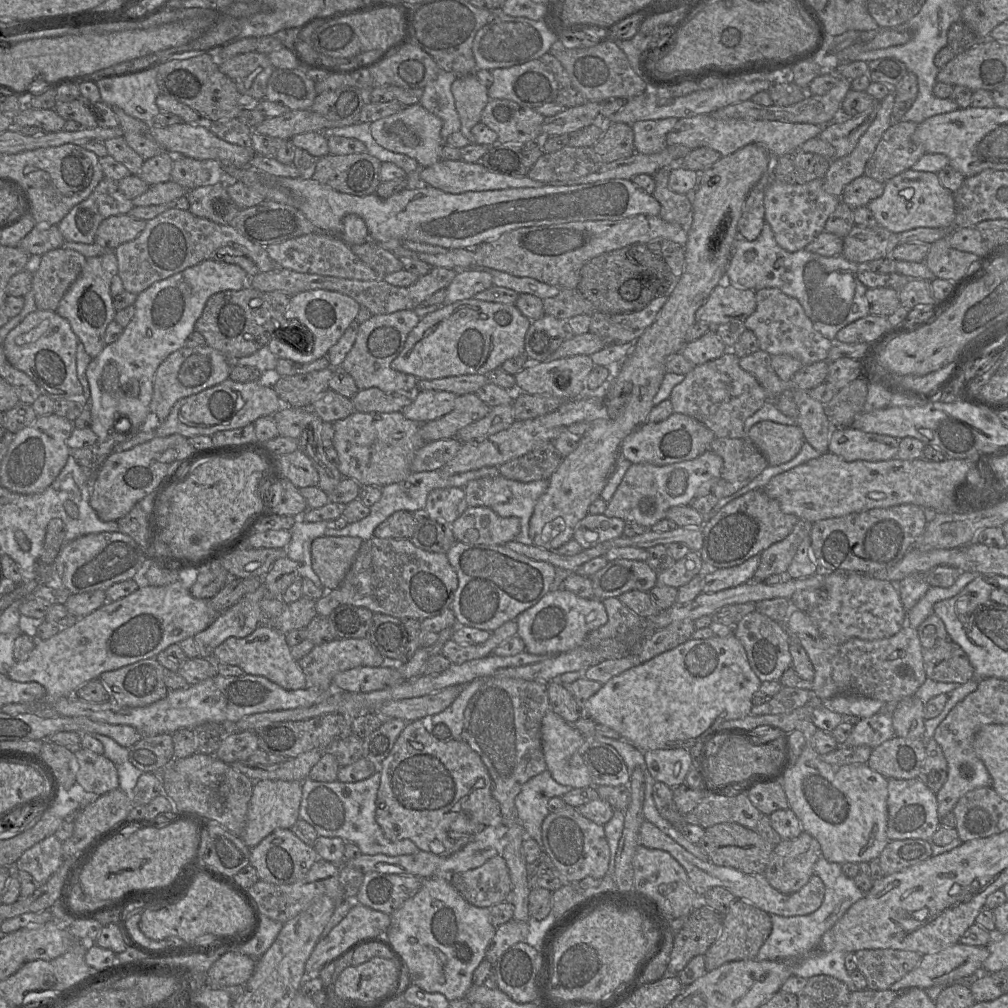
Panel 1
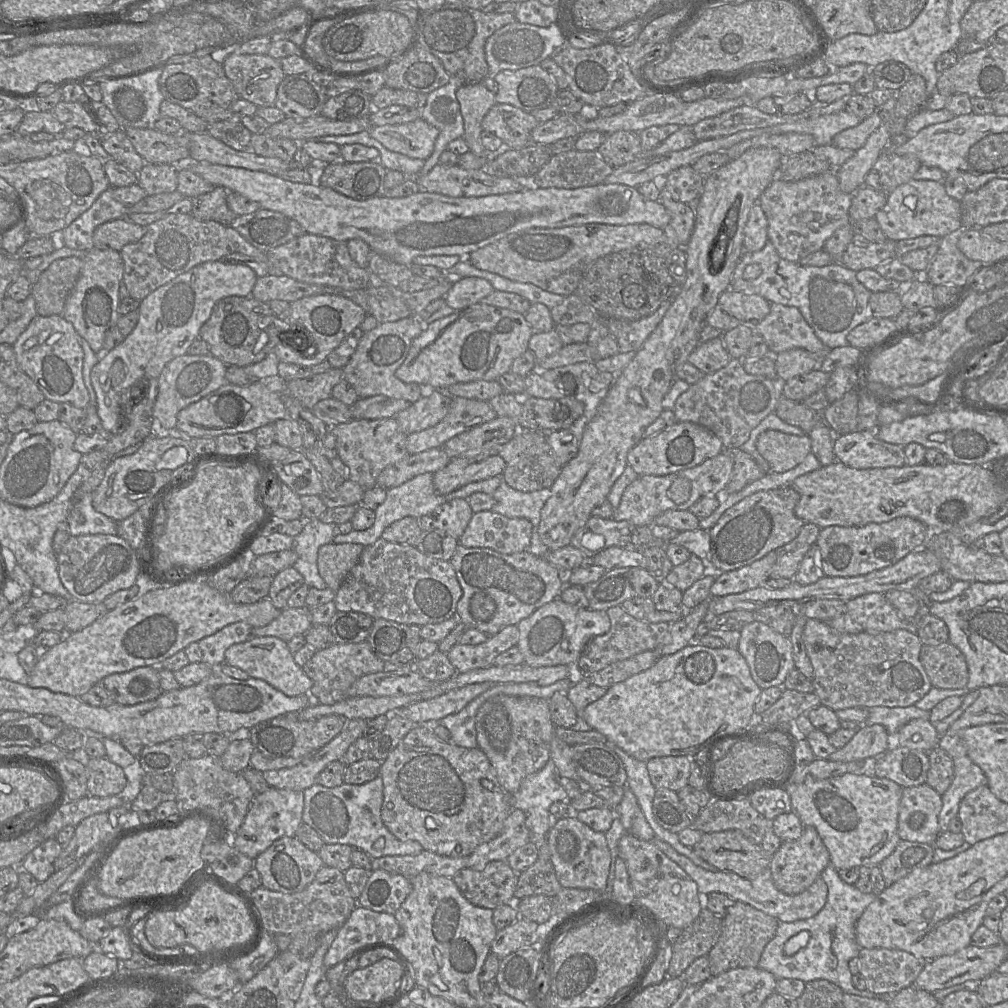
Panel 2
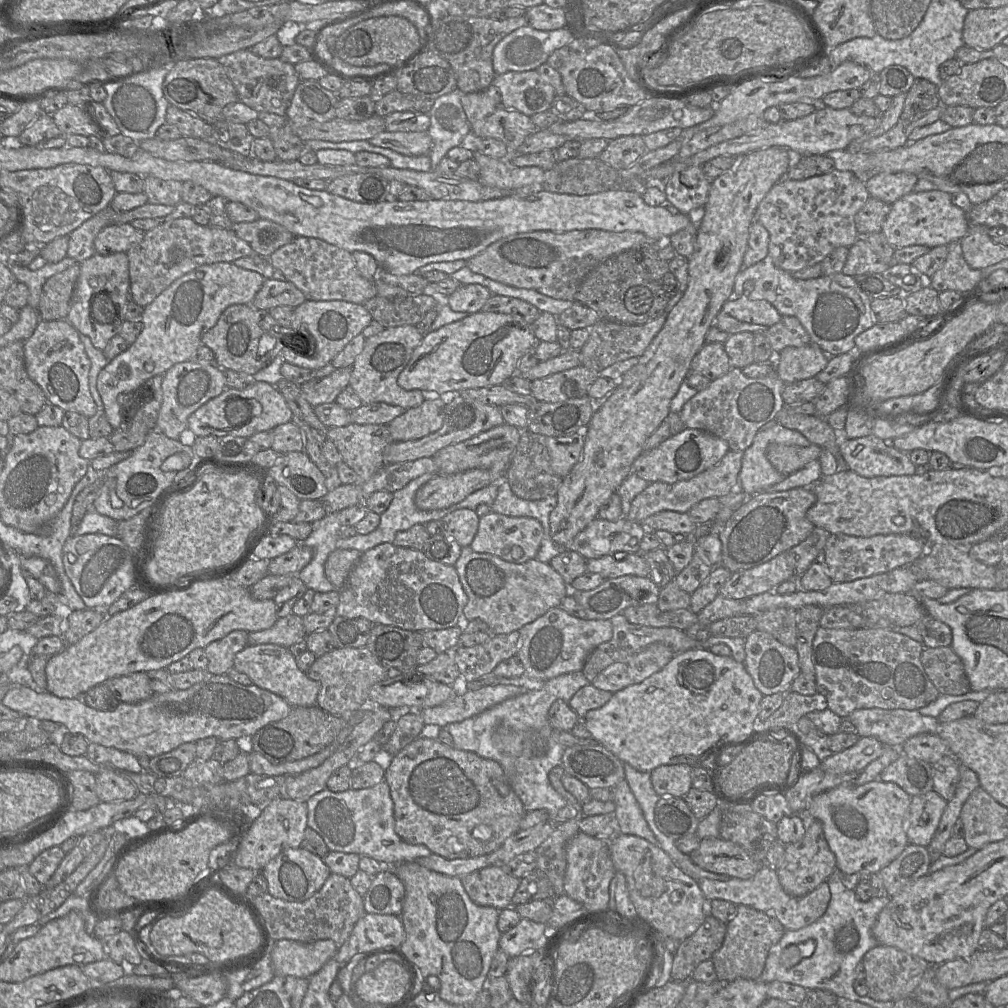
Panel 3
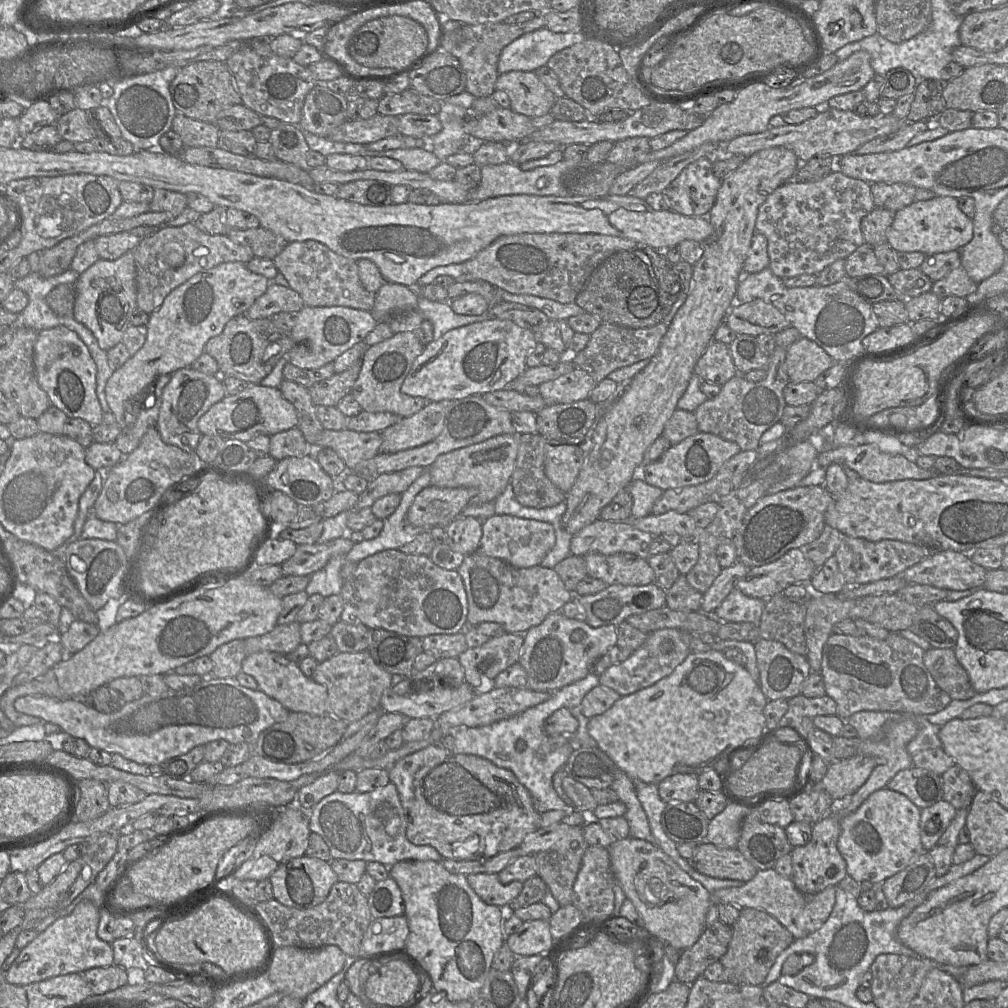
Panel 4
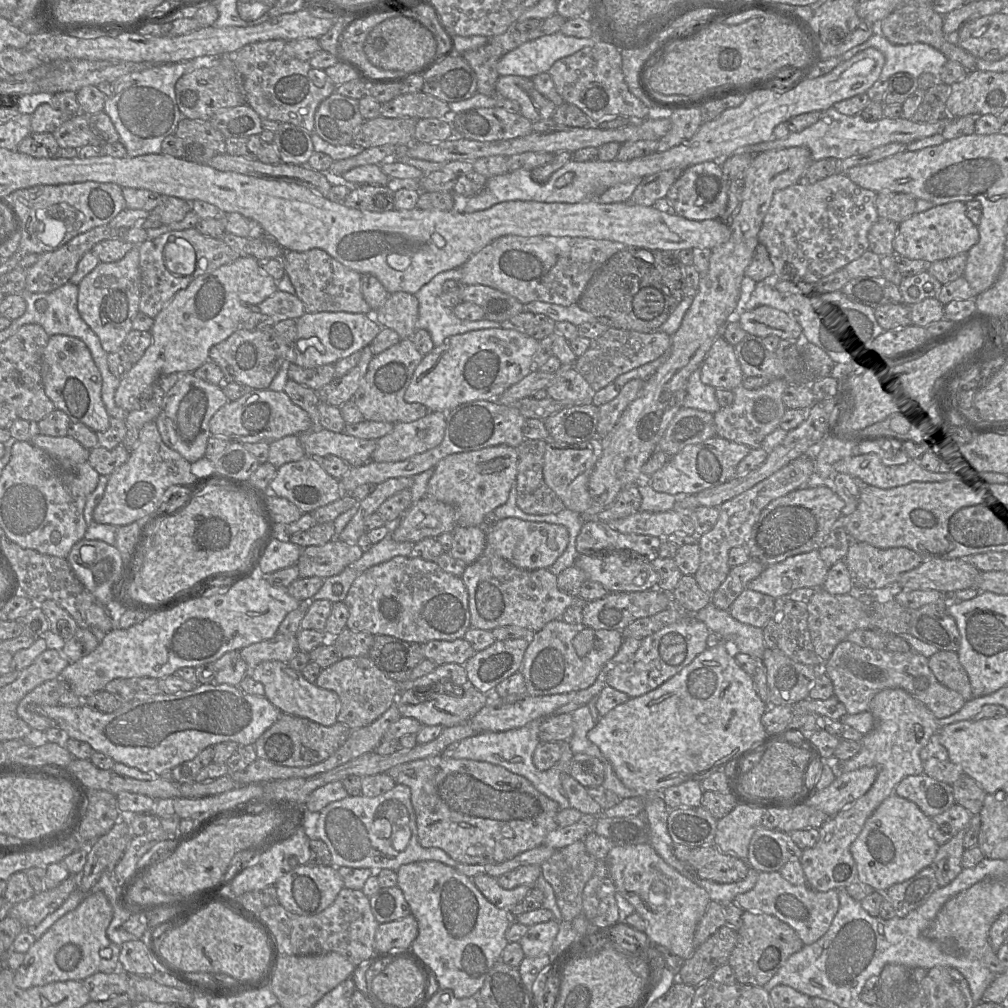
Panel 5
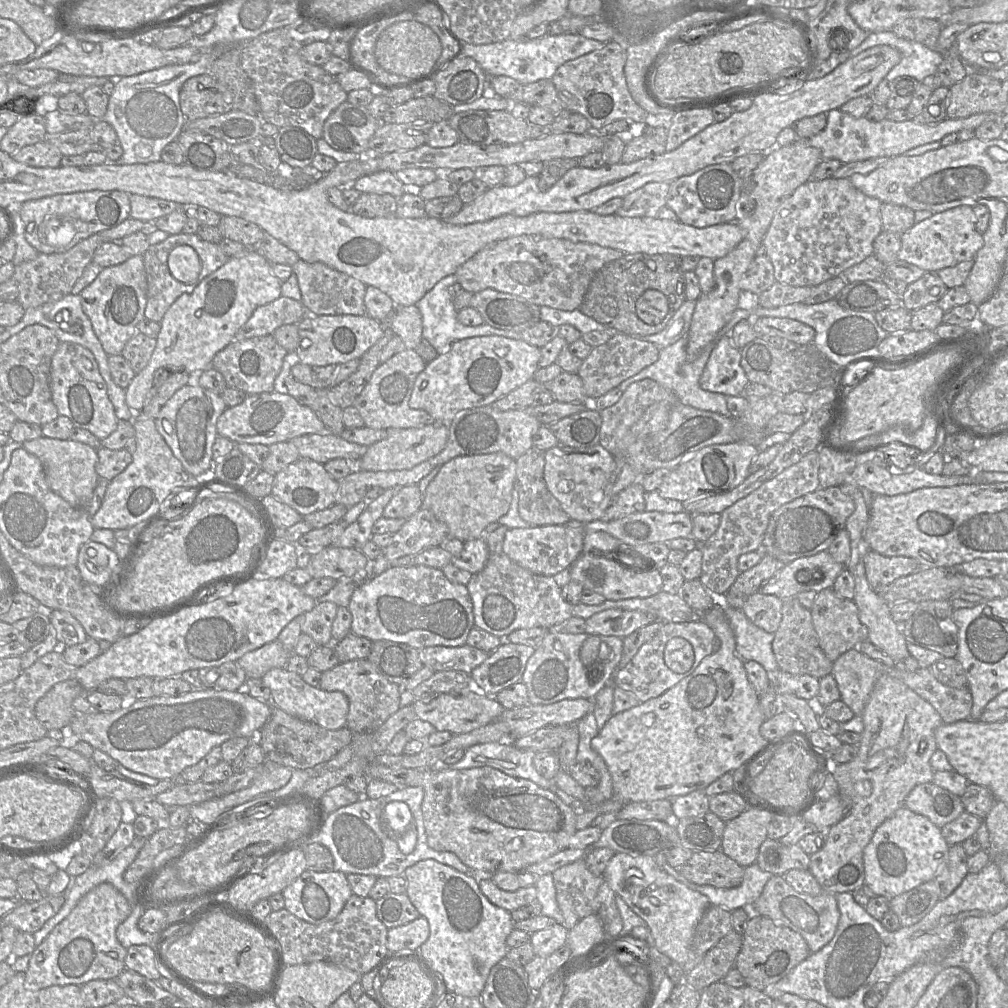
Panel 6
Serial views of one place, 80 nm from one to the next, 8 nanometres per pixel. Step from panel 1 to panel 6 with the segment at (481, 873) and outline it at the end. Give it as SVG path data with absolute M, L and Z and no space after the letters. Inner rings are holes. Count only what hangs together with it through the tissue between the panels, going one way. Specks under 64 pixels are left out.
M479 875L479 887L482 893L496 906L511 912L530 904L537 899L535 885L520 888L516 891L500 889L492 880L493 875Z

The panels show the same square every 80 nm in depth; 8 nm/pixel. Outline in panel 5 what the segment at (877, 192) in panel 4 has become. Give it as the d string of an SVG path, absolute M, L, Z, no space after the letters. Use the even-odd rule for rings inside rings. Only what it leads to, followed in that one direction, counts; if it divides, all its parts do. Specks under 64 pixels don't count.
M880 192L876 207L880 218L900 224L916 213L916 198L904 193Z

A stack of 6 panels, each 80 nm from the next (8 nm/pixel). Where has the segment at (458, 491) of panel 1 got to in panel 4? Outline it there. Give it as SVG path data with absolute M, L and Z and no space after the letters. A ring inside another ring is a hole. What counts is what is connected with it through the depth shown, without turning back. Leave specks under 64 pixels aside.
M460 515L445 527L445 532L451 549L466 556L478 551L482 521L473 516Z

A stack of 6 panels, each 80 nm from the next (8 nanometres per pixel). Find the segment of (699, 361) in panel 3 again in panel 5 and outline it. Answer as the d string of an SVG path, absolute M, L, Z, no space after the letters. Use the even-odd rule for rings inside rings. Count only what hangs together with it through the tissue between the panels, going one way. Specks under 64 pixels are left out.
M722 336L714 340L699 368L701 381L715 389L732 391L744 379L734 346Z

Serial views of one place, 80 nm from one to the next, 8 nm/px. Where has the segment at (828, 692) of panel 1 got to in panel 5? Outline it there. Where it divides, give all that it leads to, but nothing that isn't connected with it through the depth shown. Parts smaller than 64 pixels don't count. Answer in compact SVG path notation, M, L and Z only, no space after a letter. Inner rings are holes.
M845 639L825 661L823 670L833 683L834 696L845 705L849 715L868 711L873 697L884 689L905 690L925 704L937 719L955 714L967 702L960 693L941 684L929 667L928 658L914 649L892 652L859 646Z

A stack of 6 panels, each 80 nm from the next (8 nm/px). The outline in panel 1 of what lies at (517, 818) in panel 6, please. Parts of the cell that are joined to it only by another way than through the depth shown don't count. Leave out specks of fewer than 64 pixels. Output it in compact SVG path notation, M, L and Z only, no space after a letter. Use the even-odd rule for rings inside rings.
M423 720L407 722L389 755L382 761L376 799L376 821L392 841L409 839L419 850L448 857L471 842L472 837L501 816L500 805L492 795L492 780L480 756L464 741L439 740Z

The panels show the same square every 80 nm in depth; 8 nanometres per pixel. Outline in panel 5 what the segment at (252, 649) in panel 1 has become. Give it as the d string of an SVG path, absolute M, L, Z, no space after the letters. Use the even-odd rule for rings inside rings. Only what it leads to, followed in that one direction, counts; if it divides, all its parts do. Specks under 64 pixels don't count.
M264 661L254 668L247 669L247 676L263 684L265 697L282 713L312 720L323 726L332 726L338 720L340 700L331 690L323 689L305 679L300 671L294 670L288 663Z

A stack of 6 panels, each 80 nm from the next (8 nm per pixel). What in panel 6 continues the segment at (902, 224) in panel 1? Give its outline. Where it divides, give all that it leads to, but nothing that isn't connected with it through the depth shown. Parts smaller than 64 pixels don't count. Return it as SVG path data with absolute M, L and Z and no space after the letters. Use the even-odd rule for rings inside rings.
M967 205L935 213L931 217L915 223L901 235L898 259L911 263L925 272L952 267L960 262L974 259L984 245L983 235L976 229L973 208Z

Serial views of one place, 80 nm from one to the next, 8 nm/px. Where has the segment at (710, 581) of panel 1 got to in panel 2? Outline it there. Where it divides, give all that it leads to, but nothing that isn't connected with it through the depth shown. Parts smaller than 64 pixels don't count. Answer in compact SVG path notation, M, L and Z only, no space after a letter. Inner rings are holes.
M775 551L742 568L718 572L715 582L711 586L712 597L738 594L764 585L770 579L772 568L776 562Z

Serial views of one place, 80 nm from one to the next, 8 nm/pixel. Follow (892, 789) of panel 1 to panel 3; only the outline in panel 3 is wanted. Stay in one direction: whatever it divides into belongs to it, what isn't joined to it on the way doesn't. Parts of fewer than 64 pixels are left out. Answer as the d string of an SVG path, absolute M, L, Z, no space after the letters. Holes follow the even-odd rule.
M932 790L911 796L907 837L910 844L928 847L938 829L948 801Z

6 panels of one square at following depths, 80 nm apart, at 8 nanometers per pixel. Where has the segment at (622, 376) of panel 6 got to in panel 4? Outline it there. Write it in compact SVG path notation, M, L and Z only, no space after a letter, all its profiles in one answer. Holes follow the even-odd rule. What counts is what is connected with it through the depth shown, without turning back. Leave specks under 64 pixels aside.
M660 322L652 327L640 329L601 323L590 335L586 347L580 352L570 355L569 358L574 362L575 368L587 372L597 384L607 378L614 370L652 358L658 351L660 343L667 332L667 328L664 322Z

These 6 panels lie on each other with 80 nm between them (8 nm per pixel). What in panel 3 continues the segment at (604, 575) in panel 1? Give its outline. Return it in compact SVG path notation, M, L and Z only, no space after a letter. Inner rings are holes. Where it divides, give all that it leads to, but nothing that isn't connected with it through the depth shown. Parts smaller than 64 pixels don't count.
M626 575L608 578L597 588L571 591L585 610L587 619L610 620L631 606L657 604L660 588L650 577Z

